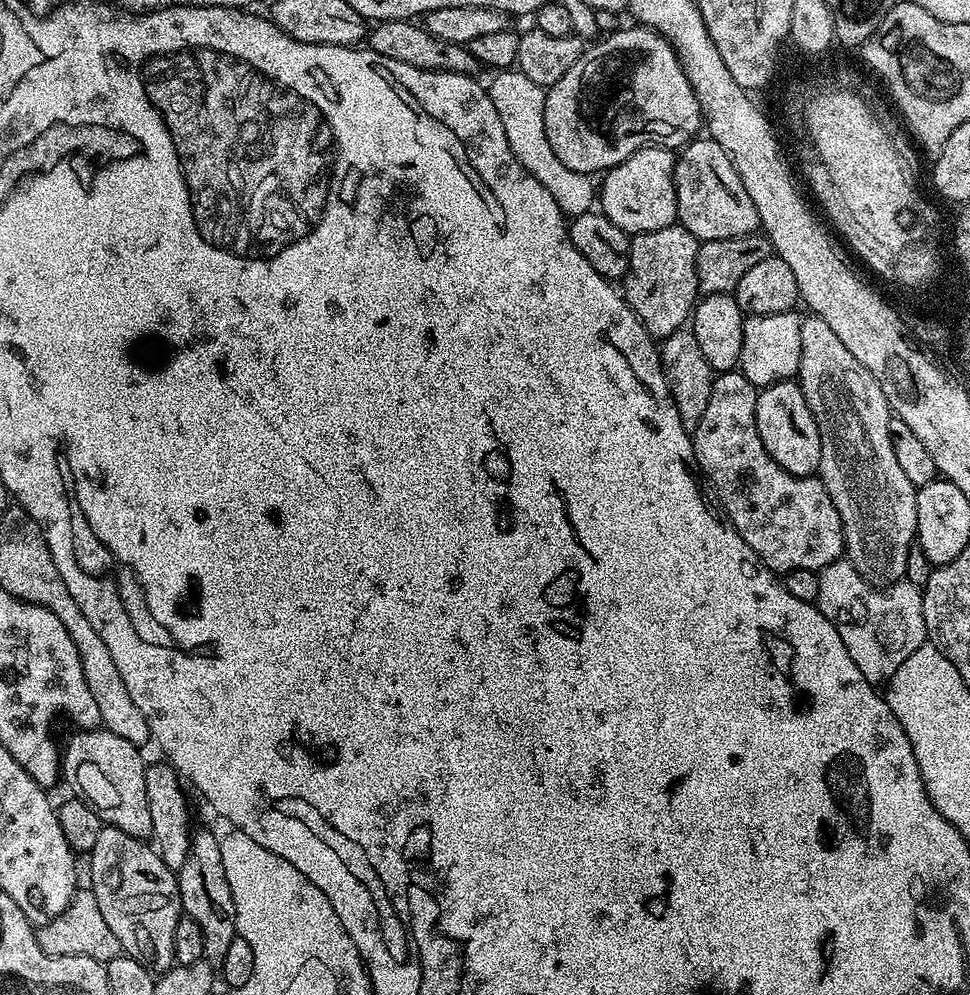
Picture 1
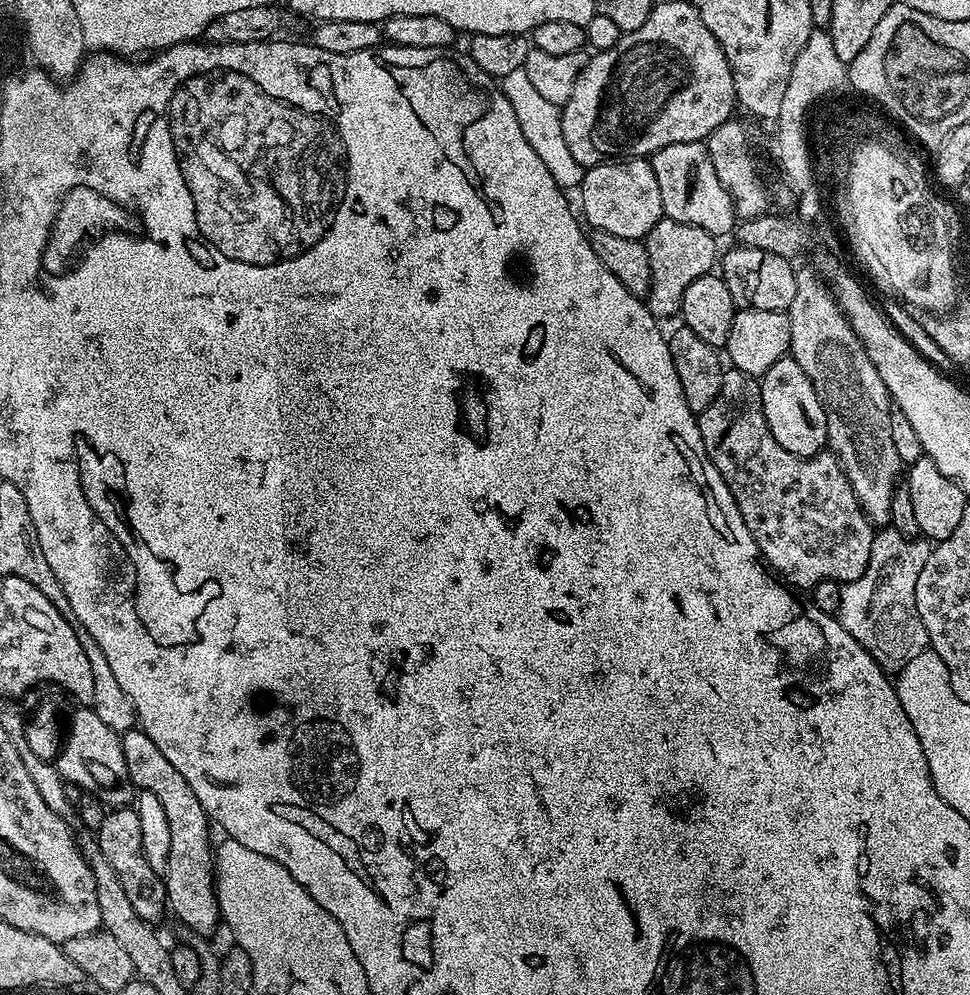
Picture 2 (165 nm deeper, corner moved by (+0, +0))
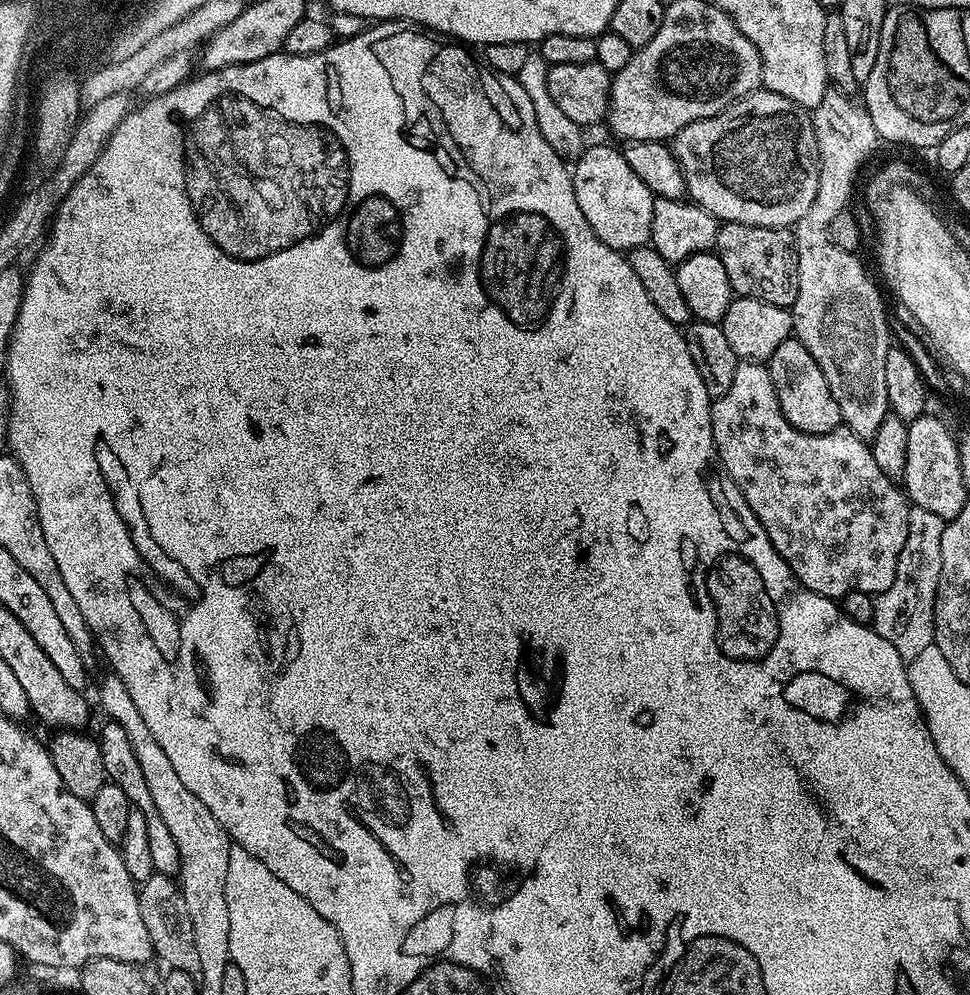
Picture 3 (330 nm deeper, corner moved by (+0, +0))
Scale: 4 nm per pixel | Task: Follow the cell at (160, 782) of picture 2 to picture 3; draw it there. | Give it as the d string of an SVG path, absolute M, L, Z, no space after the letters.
M104 722L98 733L100 749L102 750L102 766L104 775L111 783L116 784L122 790L126 790L126 798L134 808L142 810L146 818L146 834L150 834L150 855L154 861L157 873L161 876L175 877L180 870L180 855L178 845L170 834L166 821L162 814L158 814L158 806L154 806L154 797L146 786L146 777L142 774L142 766L138 764L138 758L134 754L134 746L130 744L130 738L126 736L126 730L115 722Z

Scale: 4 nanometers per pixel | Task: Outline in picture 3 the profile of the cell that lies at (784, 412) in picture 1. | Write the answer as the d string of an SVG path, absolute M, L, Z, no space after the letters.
M789 338L782 342L766 363L774 382L774 394L778 394L778 406L782 406L782 414L786 414L790 426L806 434L826 434L841 427L838 402L834 402L834 394L830 394L830 386L826 386L826 374L818 370L818 362L814 362L810 350L806 350L800 340Z

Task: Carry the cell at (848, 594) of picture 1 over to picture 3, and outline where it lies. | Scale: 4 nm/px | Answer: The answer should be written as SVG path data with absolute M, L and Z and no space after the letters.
M915 506L908 510L908 533L906 542L902 546L902 554L898 554L898 566L894 574L894 582L886 591L875 597L874 618L871 627L876 629L894 650L905 661L913 660L921 650L926 650L936 639L934 630L934 602L938 590L938 578L942 574L942 534L944 533L945 520L938 518L938 514L930 514L930 510L922 510Z

